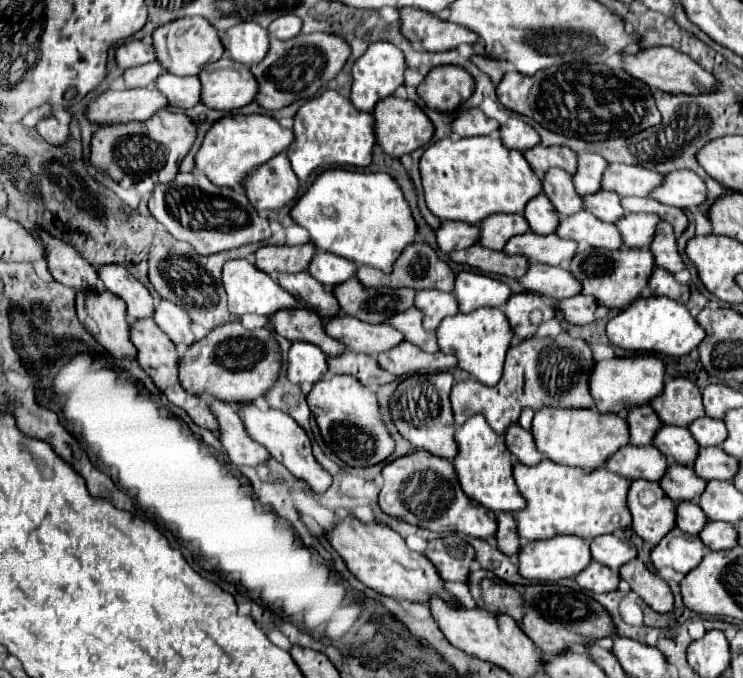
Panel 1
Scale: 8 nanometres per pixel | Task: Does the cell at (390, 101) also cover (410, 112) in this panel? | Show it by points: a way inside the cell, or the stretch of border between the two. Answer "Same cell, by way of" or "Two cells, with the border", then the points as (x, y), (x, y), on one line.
Same cell, by way of (402, 106)

